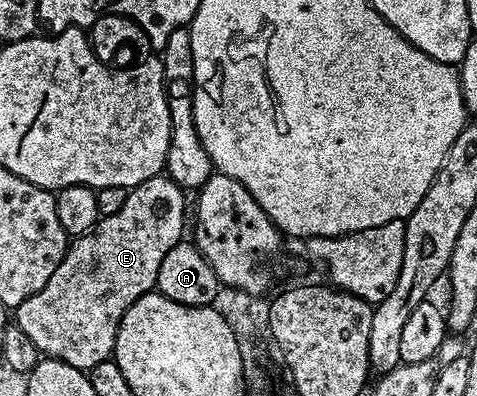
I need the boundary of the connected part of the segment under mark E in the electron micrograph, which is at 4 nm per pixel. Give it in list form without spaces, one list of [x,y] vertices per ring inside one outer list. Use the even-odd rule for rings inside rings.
[[[163,174],[154,176],[148,182],[129,189],[122,205],[111,216],[103,215],[94,231],[71,239],[66,256],[56,266],[52,278],[44,282],[44,290],[32,294],[16,309],[16,322],[36,342],[39,353],[51,360],[63,360],[68,366],[83,370],[94,368],[100,362],[111,359],[116,346],[116,334],[128,306],[136,302],[145,292],[155,291],[160,262],[164,254],[172,250],[183,239],[182,227],[188,224],[187,193],[175,180]]]

